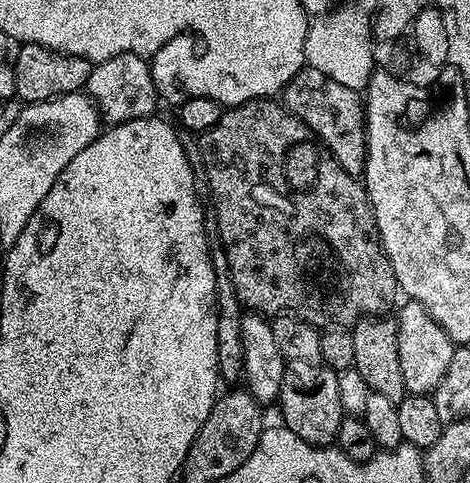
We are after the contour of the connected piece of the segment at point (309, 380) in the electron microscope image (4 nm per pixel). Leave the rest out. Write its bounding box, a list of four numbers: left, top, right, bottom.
[279,362,343,446]

